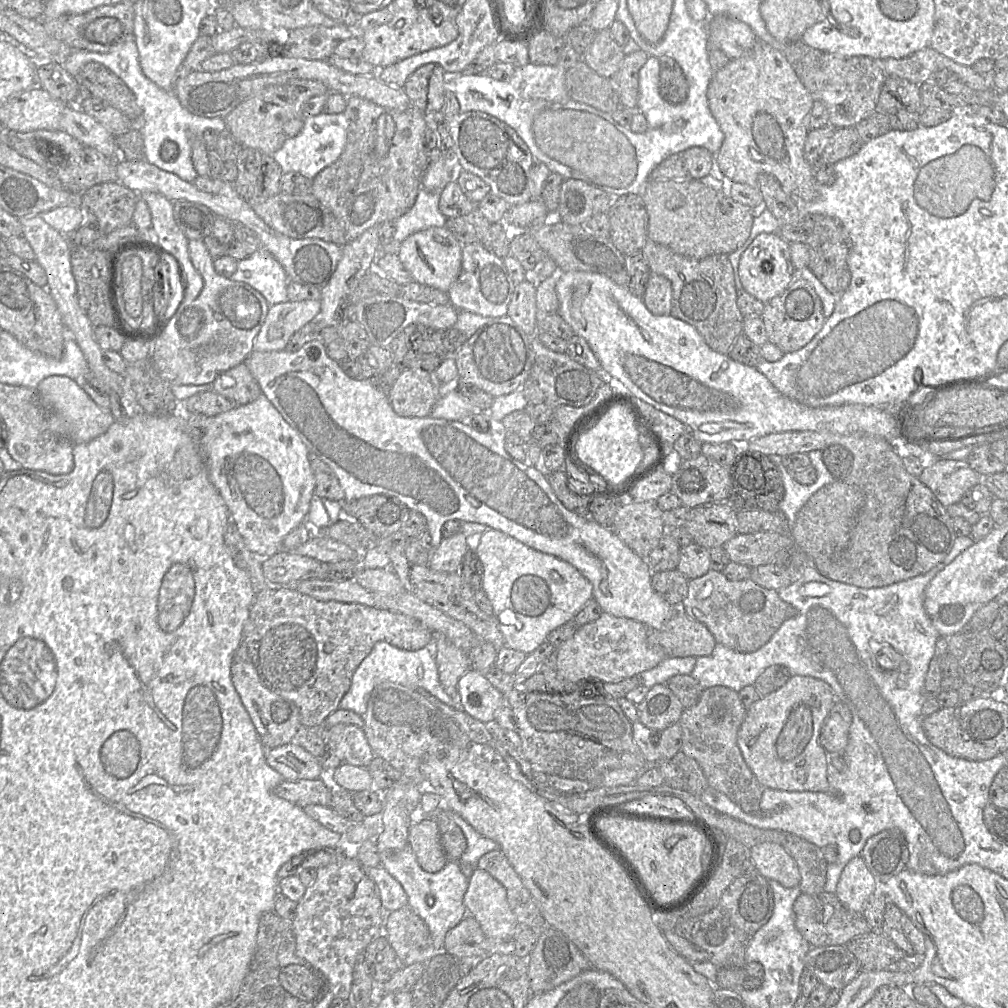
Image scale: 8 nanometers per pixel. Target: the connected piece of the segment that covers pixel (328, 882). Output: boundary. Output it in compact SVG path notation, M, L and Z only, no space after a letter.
M339 858L334 863L317 869L317 877L314 883L306 887L303 897L301 900L299 900L299 902L297 902L296 915L292 920L292 926L296 940L296 954L320 970L327 977L330 985L330 992L333 993L336 998L347 1000L351 992L354 965L358 959L363 958L363 954L367 945L384 932L386 913L388 912L385 912L382 907L378 890L374 882L367 875L365 875L363 867L359 864L357 859Z

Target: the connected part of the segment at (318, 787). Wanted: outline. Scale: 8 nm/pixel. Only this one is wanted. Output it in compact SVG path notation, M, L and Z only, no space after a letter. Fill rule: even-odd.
M319 778L282 781L273 793L301 807L308 804L329 807L332 799L331 791Z

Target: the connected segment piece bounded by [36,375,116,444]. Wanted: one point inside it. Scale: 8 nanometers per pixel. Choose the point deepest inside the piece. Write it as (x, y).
(83, 420)

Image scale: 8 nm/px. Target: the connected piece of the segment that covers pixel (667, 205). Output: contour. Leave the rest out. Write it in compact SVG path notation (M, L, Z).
M690 177L649 180L642 196L648 214L648 238L693 259L736 251L749 237L756 212L734 201L726 191L716 191Z

